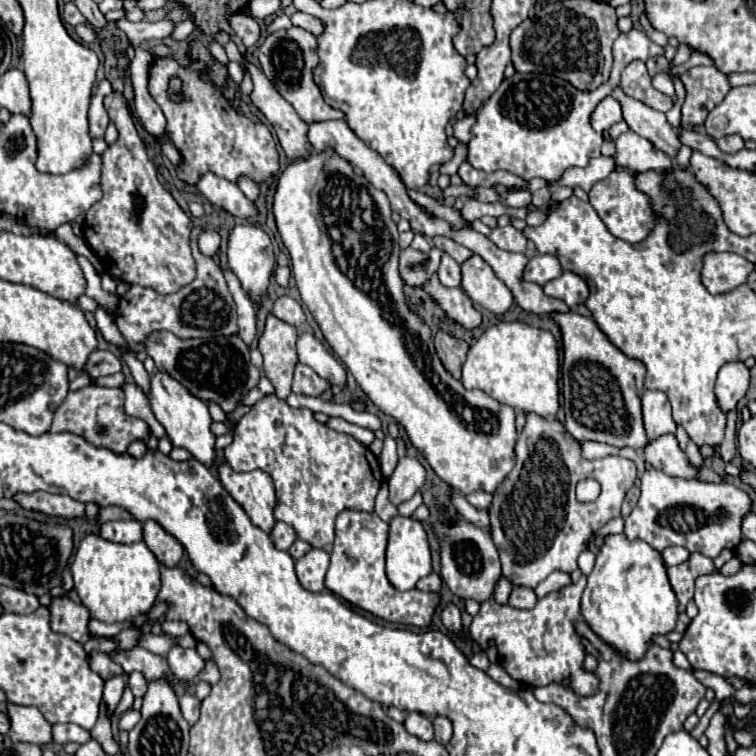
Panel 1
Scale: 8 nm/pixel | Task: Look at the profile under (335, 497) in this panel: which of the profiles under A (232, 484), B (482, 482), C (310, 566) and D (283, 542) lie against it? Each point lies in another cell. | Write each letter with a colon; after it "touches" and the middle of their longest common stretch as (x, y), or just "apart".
A: touches (263, 471)
B: apart
C: touches (321, 549)
D: touches (289, 525)

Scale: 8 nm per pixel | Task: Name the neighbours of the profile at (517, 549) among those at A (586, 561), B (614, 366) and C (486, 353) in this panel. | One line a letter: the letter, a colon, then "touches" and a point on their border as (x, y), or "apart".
A: touches (577, 558)
B: touches (571, 434)
C: touches (540, 415)

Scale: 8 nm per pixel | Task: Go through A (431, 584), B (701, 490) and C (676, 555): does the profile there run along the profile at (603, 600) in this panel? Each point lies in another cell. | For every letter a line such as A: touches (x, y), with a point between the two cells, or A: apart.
A: apart
B: touches (641, 539)
C: touches (663, 558)

